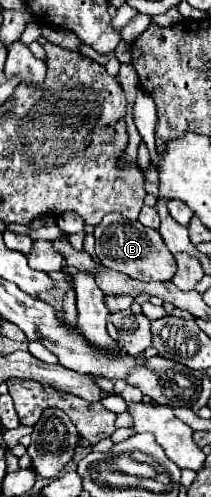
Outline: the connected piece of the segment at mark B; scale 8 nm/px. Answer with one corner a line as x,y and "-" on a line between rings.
106,214
102,222
96,226
94,238
96,238
96,256
100,258
100,262
134,280
164,282
164,280
172,280
172,276
176,274
174,254
164,244
160,232
152,228
144,228
144,224
140,224
138,220
132,222
120,214

